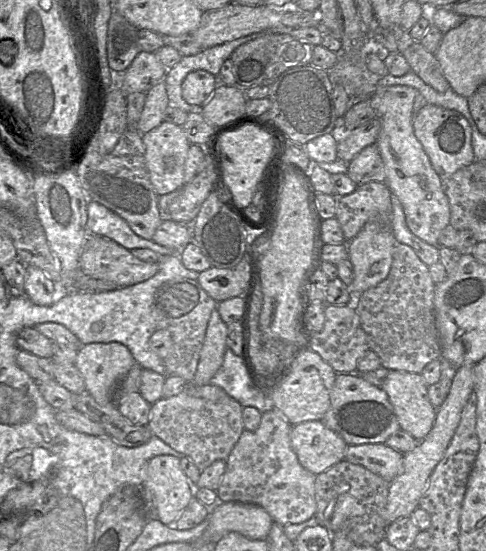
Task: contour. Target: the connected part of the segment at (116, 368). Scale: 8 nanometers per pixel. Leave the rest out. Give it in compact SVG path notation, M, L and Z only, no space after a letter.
M90 343L78 350L75 367L84 378L86 391L99 404L108 404L113 402L118 383L135 363L121 343Z

